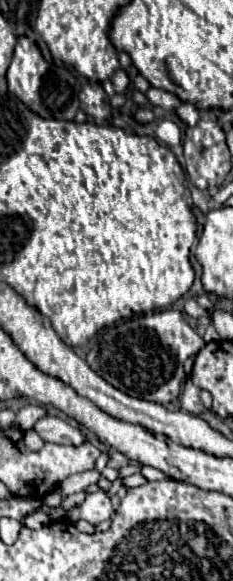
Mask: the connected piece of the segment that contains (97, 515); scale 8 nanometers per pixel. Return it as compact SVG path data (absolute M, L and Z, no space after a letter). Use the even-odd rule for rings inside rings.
M98 489L94 493L88 493L86 499L78 507L72 509L74 519L86 519L92 525L110 519L112 513L114 513L114 509L112 509L110 497L102 489Z

